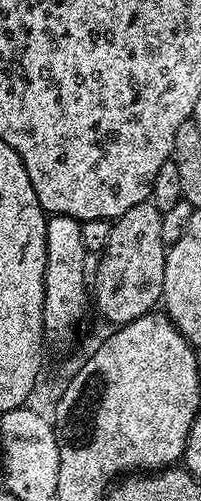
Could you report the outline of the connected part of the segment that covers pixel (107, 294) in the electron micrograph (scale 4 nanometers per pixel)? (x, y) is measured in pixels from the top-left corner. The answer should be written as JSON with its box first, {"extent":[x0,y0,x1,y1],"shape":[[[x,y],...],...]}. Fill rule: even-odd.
{"extent":[94,201,166,325],"shape":[[[151,201],[147,203],[139,203],[134,205],[134,209],[130,209],[122,218],[115,220],[112,225],[112,232],[110,233],[110,241],[106,245],[106,249],[99,256],[100,268],[97,269],[96,275],[94,271],[94,303],[96,299],[96,307],[100,310],[100,315],[104,319],[109,319],[112,325],[123,325],[126,323],[133,323],[138,317],[147,315],[149,311],[153,310],[161,302],[164,294],[164,256],[166,254],[166,245],[162,241],[162,212],[159,211],[152,204]]]}

